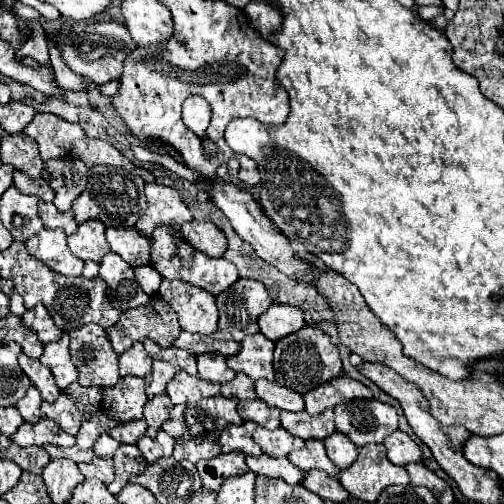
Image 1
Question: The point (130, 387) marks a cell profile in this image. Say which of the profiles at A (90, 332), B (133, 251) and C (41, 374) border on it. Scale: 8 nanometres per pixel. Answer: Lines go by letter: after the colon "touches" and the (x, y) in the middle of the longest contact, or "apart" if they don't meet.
A: touches (113, 385)
B: apart
C: apart

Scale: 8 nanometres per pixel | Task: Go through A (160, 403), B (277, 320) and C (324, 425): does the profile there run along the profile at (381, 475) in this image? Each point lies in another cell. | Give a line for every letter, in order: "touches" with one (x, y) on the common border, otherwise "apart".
A: apart
B: apart
C: apart

